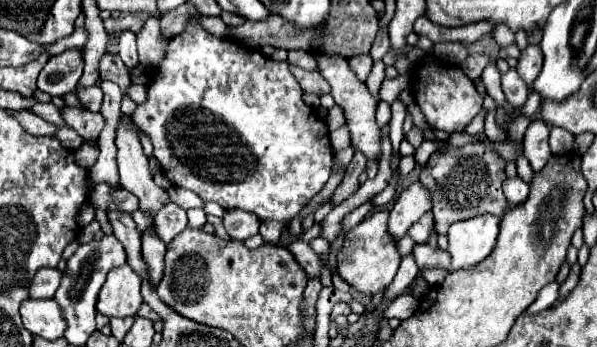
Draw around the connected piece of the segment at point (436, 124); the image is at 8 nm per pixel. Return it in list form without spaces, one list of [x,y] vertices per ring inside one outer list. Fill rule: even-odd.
[[[425,55],[413,65],[419,65],[413,75],[413,95],[425,121],[431,129],[441,129],[447,133],[461,133],[469,121],[483,109],[483,97],[477,93],[473,81],[463,73],[461,67],[449,65],[433,55]]]

